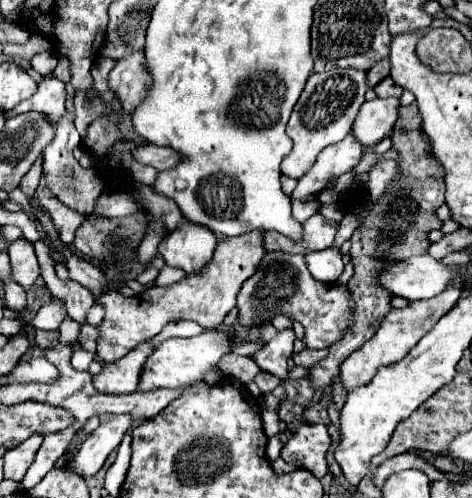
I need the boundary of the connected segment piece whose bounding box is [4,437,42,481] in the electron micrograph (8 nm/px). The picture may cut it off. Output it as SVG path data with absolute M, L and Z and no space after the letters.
M30 437L28 441L16 445L16 449L12 449L12 453L6 453L4 455L4 479L22 481L24 473L28 471L28 467L34 461L34 455L36 455L40 443L42 443L42 439Z

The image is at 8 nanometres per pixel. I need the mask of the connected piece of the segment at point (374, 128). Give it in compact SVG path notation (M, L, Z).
M376 97L372 101L364 101L352 125L352 131L358 137L358 141L362 141L364 147L370 147L380 143L384 137L390 137L398 109L400 99L396 97L394 99Z

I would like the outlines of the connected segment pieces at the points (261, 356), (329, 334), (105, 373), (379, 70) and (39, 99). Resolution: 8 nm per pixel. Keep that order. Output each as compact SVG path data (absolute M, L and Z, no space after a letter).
M284 329L284 331L278 331L278 335L268 341L268 345L258 351L254 355L256 363L270 371L272 375L276 375L278 379L282 381L288 381L288 373L290 373L290 367L288 367L288 361L292 359L294 355L294 341L296 341L296 335L294 335L294 329Z
M264 259L256 277L250 277L238 293L238 321L242 325L250 327L272 321L276 315L286 315L304 325L304 343L308 349L326 349L338 341L352 321L352 307L346 287L316 281L304 259Z
M144 341L132 349L132 353L122 359L104 365L104 369L94 377L94 387L100 393L132 393L140 381L140 369L144 369L144 361L148 353L156 349L150 341Z
M388 59L372 65L372 69L368 71L368 83L370 83L370 87L374 87L382 77L386 77L388 71L390 71L390 61Z
M52 75L46 77L40 85L38 85L38 91L24 99L20 105L16 105L16 109L12 111L6 111L5 117L9 119L20 113L28 113L28 111L38 111L38 113L44 113L48 117L48 123L50 125L58 125L60 117L64 117L66 113L66 91L64 91L64 83L54 79Z

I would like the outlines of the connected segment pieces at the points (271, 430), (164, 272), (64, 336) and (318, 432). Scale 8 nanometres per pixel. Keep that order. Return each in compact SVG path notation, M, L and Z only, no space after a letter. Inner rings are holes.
M279 407L276 410L264 409L261 411L261 420L265 434L267 436L278 435L281 430L279 427L279 416L278 416Z
M165 266L160 270L155 281L156 286L170 286L186 276L186 273L179 268Z
M66 317L60 325L60 341L66 345L74 345L78 341L78 333L80 333L80 323Z
M300 425L292 439L282 449L282 459L286 463L298 463L312 471L318 479L328 471L326 455L332 447L326 425Z

